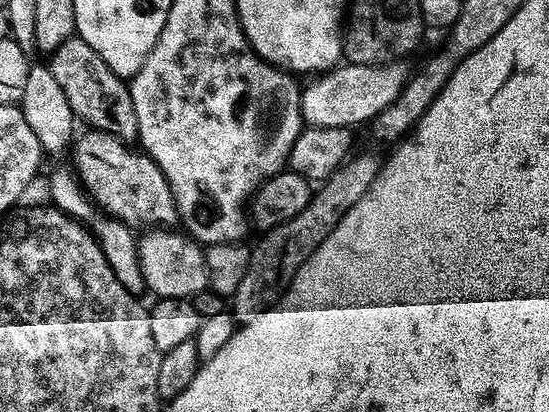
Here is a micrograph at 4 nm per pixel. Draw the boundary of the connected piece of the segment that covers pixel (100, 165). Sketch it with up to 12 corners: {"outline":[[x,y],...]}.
{"outline":[[111,133],[78,141],[78,175],[103,214],[179,224],[154,160]]}

